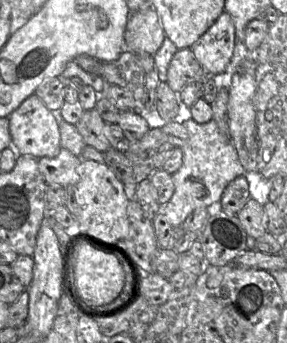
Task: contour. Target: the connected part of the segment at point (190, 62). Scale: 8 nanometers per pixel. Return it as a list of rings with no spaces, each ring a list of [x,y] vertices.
[[[181,48],[173,55],[167,70],[166,82],[176,93],[191,80],[206,79],[208,75],[190,48]]]

